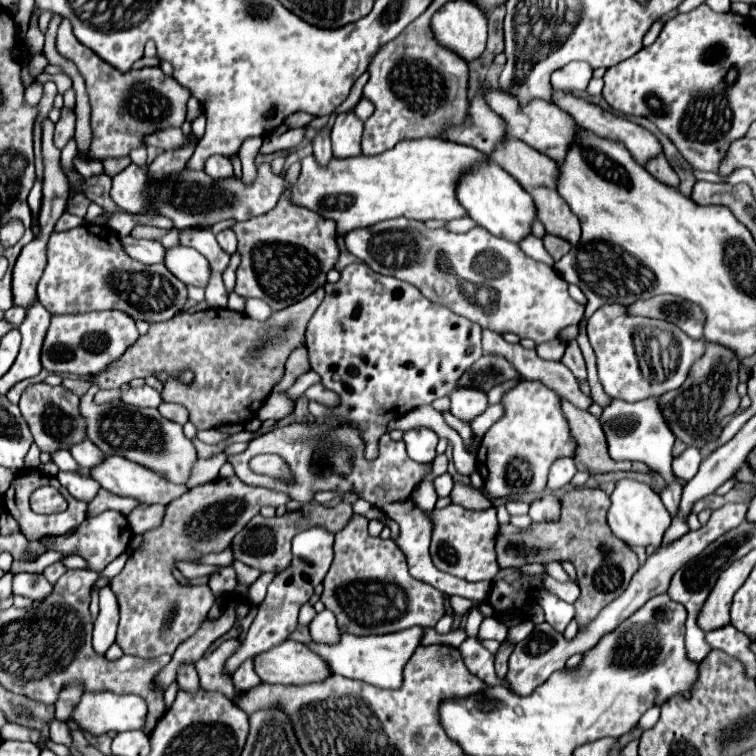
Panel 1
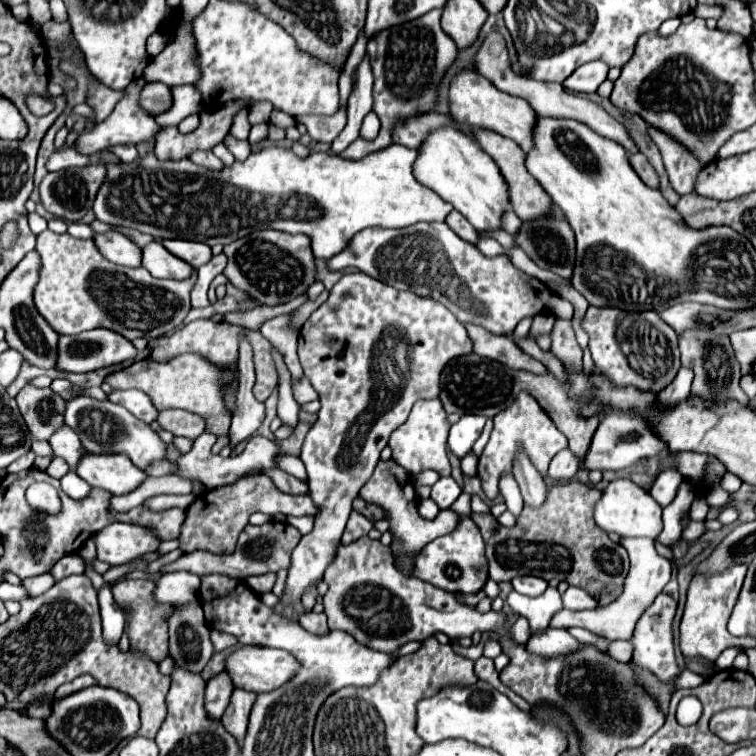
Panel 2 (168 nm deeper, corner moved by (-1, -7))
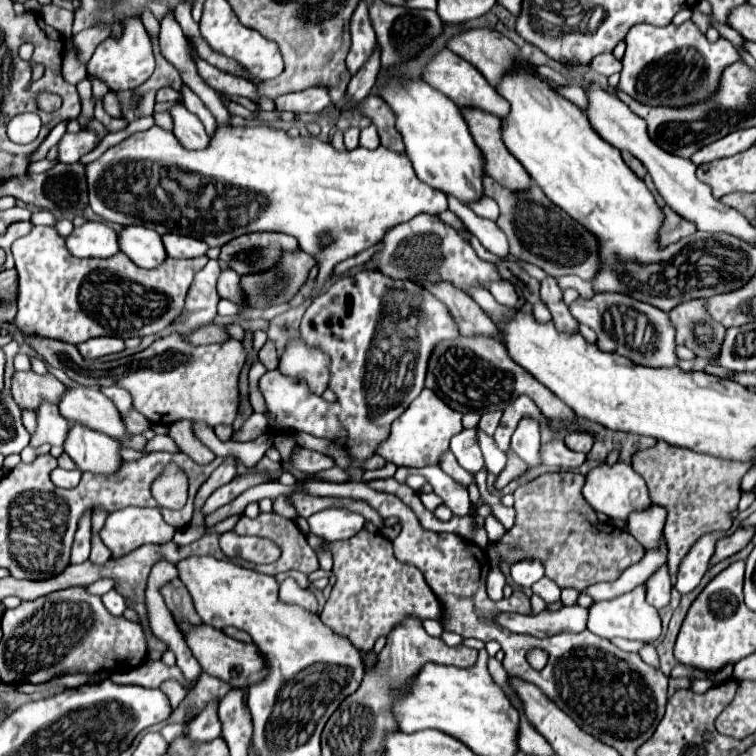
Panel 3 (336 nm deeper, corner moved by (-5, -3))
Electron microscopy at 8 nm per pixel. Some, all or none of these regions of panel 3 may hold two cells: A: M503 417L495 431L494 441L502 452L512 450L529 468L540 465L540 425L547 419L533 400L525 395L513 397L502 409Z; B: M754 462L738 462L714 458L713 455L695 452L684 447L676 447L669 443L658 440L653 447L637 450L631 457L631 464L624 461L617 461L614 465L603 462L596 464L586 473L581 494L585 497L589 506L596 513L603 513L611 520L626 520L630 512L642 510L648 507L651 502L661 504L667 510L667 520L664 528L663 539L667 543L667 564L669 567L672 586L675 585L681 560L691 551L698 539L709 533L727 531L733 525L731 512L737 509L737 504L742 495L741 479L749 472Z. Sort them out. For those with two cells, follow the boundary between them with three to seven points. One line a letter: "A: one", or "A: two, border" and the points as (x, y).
A: two, border (540, 424), (531, 415), (525, 415), (517, 423), (510, 436), (510, 449)
B: two, border (631, 464), (630, 466), (644, 481), (648, 497), (652, 501)

